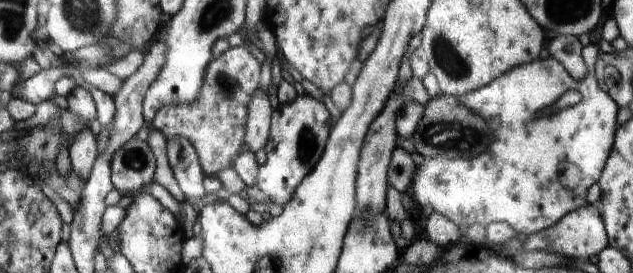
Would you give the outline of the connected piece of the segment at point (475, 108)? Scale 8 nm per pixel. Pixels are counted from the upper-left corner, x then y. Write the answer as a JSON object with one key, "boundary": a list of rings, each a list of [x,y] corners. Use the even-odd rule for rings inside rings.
{"boundary":[[[590,43],[582,47],[582,61],[586,67],[586,75],[582,79],[570,77],[564,67],[556,59],[536,59],[536,63],[526,63],[524,67],[516,67],[516,71],[508,71],[500,75],[500,79],[492,79],[490,85],[470,91],[468,95],[458,97],[456,101],[470,109],[476,117],[480,117],[488,129],[494,133],[496,143],[486,147],[480,155],[472,159],[444,159],[444,157],[422,157],[422,165],[416,165],[416,175],[412,175],[412,195],[420,207],[432,207],[434,213],[446,217],[456,227],[470,227],[488,223],[508,223],[514,233],[520,235],[536,235],[554,223],[560,223],[564,215],[584,205],[586,189],[600,181],[604,175],[604,165],[608,153],[612,149],[612,135],[616,117],[616,101],[600,91],[600,85],[594,75],[596,59],[600,57],[598,45]],[[566,91],[578,91],[582,97],[576,105],[566,109],[556,109],[554,103]]]}

